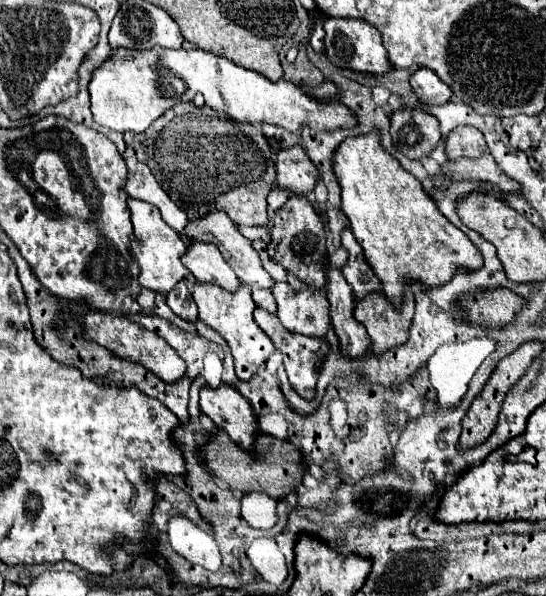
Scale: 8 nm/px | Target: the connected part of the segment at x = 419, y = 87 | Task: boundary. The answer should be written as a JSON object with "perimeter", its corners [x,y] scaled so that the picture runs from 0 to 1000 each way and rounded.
{"perimeter":[[[769,111],[751,128],[751,141],[755,141],[755,151],[758,151],[762,164],[780,178],[817,174],[824,168],[824,161],[828,161],[824,148],[780,111]]]}

